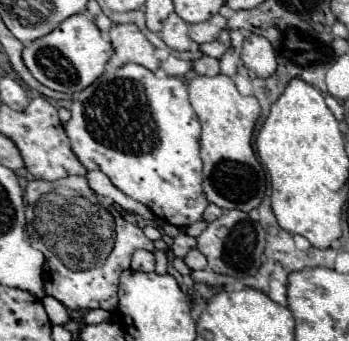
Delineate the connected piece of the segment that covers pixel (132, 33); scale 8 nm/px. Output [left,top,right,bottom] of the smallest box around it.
[108,24,160,70]

